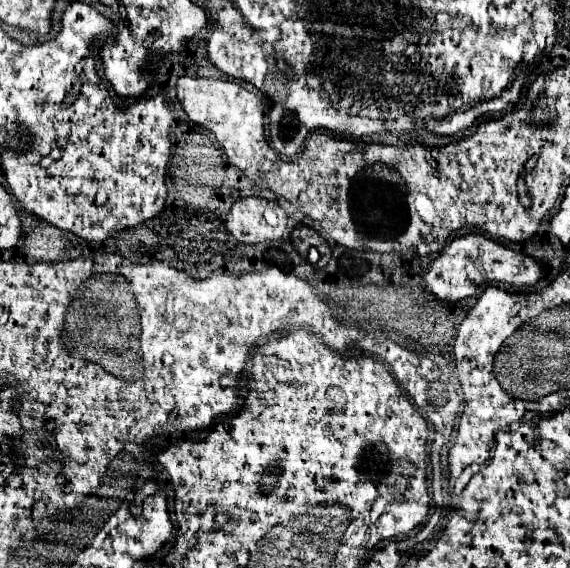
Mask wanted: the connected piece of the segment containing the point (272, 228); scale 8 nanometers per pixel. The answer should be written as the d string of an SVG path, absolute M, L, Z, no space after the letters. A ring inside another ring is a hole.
M248 196L248 198L240 198L232 204L232 210L226 218L226 228L228 232L242 244L258 244L264 240L280 240L286 228L286 212L278 206L278 204L270 204L264 198L256 198L256 196Z

